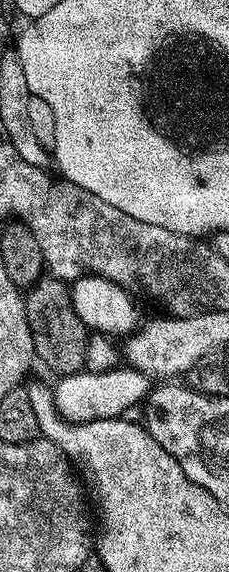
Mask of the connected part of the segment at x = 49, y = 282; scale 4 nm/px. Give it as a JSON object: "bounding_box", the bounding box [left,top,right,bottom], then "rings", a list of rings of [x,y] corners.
{"bounding_box":[24,274,90,377],"rings":[[[47,274],[41,276],[35,287],[27,289],[24,296],[26,322],[34,338],[36,360],[44,363],[57,377],[69,376],[85,371],[86,350],[90,330],[74,314],[72,309],[72,289],[63,280],[56,280]]]}

